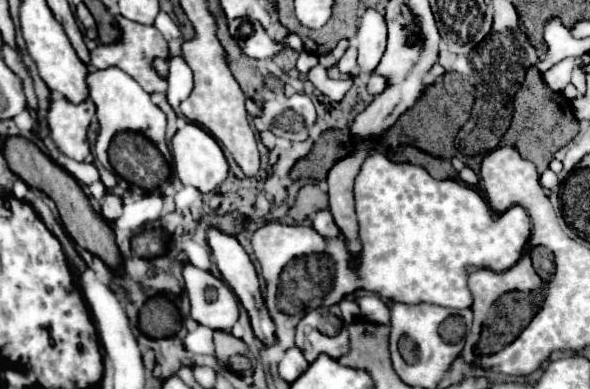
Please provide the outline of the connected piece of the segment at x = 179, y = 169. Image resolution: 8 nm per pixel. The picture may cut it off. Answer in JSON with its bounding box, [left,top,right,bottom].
[171,122,229,194]

